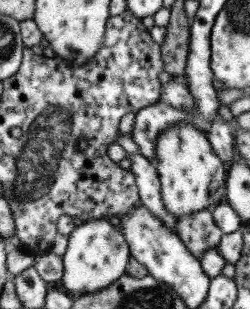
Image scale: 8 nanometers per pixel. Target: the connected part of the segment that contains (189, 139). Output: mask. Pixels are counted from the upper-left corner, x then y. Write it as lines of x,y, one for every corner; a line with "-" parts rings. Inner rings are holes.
224,111
212,116
207,133
189,123
173,123
157,134
155,168
160,183
160,198
165,212
175,219
203,210
212,203
225,202
224,174
234,161
234,126

